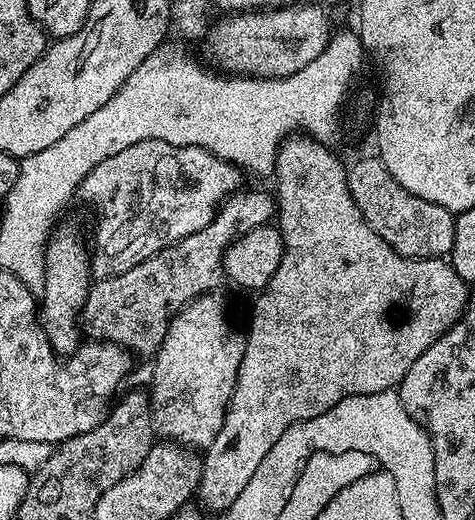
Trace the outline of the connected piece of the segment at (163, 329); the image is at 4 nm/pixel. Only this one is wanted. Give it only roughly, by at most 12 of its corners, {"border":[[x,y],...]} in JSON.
{"border":[[235,191],[211,223],[82,310],[94,341],[157,355],[170,323],[224,282],[231,243],[275,218],[271,192]]}

